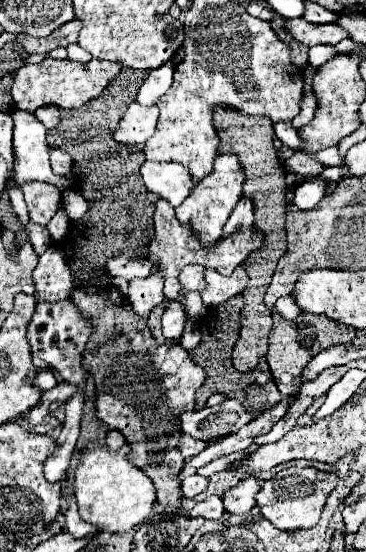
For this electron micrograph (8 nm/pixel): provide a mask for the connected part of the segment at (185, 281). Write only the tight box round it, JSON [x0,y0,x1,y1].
[180,266,206,292]

